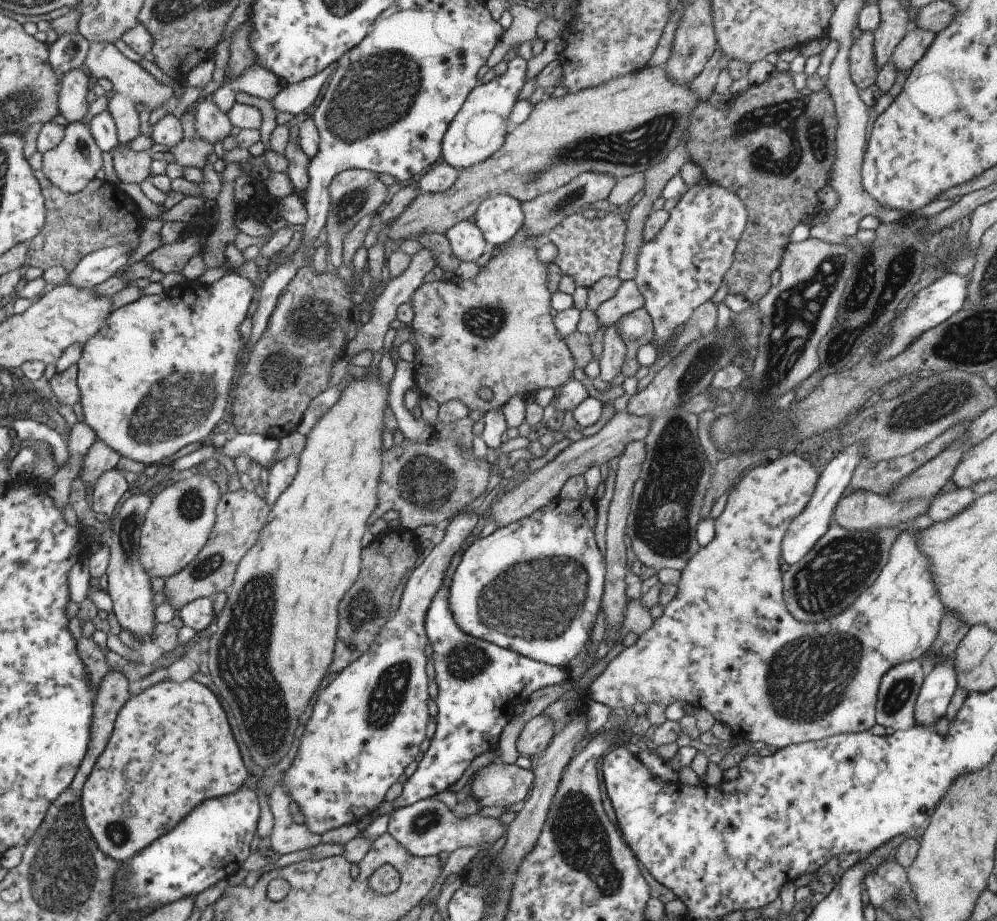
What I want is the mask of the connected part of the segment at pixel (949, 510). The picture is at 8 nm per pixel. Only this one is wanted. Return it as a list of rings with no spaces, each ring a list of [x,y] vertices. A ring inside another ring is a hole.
[[[959,488],[941,492],[930,498],[926,515],[932,522],[946,521],[954,517],[962,508],[970,505],[970,502],[976,497],[973,491],[968,488]]]

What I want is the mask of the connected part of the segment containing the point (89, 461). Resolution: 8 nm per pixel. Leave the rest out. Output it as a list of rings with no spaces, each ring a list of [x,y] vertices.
[[[96,438],[84,454],[82,467],[78,474],[78,478],[84,484],[84,489],[87,486],[93,488],[96,480],[104,472],[115,469],[115,464],[119,462],[120,457]]]

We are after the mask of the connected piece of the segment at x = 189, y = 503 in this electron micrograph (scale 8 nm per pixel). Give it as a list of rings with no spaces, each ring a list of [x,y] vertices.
[[[200,474],[182,478],[152,498],[138,536],[138,561],[151,578],[166,579],[191,562],[211,532],[219,499],[217,484]]]

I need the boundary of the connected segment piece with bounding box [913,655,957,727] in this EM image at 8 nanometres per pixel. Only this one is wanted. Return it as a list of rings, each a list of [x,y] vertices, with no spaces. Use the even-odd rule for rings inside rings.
[[[950,655],[928,675],[924,675],[914,704],[914,724],[919,727],[935,726],[946,713],[950,696],[956,688],[956,678]]]

